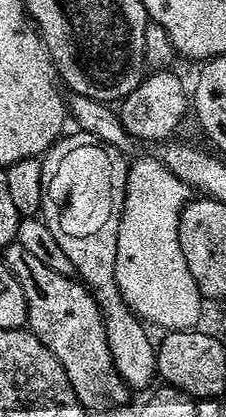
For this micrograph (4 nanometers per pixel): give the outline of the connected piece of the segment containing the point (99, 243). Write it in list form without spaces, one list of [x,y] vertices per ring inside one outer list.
[[[75,132],[67,138],[61,137],[52,143],[42,158],[42,200],[40,209],[42,221],[50,228],[50,236],[58,242],[66,256],[70,258],[70,267],[76,270],[75,277],[88,287],[92,299],[98,304],[100,315],[106,328],[106,344],[110,346],[110,356],[114,360],[114,368],[118,376],[128,386],[129,391],[147,391],[157,381],[156,347],[148,335],[149,327],[136,313],[124,303],[120,289],[116,283],[116,257],[118,256],[118,228],[120,213],[124,210],[124,193],[128,179],[129,163],[125,155],[110,144],[98,140],[98,136]]]

